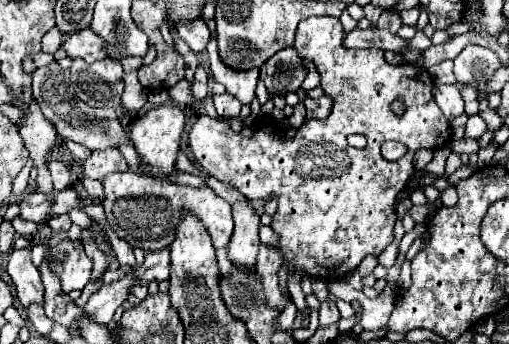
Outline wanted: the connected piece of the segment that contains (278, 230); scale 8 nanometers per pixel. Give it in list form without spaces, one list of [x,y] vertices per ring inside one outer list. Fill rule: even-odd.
[[[313,16],[301,20],[295,36],[293,48],[301,58],[313,62],[321,74],[323,90],[333,100],[331,114],[323,120],[311,118],[305,120],[293,138],[285,134],[275,122],[261,120],[255,124],[255,134],[251,138],[239,136],[225,122],[199,116],[193,124],[193,136],[189,132],[189,146],[193,146],[193,156],[199,166],[225,184],[233,184],[239,192],[243,192],[249,200],[273,198],[277,200],[277,212],[271,220],[271,230],[279,236],[279,246],[273,248],[269,244],[259,246],[257,254],[257,280],[263,288],[265,302],[271,308],[285,310],[291,302],[289,292],[283,292],[279,286],[279,268],[287,264],[289,276],[311,276],[321,278],[325,282],[341,280],[349,272],[353,272],[365,256],[379,256],[387,244],[393,242],[393,226],[395,226],[395,206],[397,194],[405,190],[409,178],[415,174],[413,154],[419,148],[434,151],[443,148],[451,137],[450,124],[443,116],[441,108],[433,98],[433,80],[429,72],[419,64],[389,64],[383,58],[383,52],[377,48],[345,48],[343,46],[345,30],[341,20],[335,16]],[[399,100],[405,106],[405,112],[399,116],[389,106]],[[349,134],[365,134],[367,146],[357,150],[347,144]],[[387,140],[399,140],[407,146],[407,154],[395,162],[389,162],[381,156],[381,144]]]

